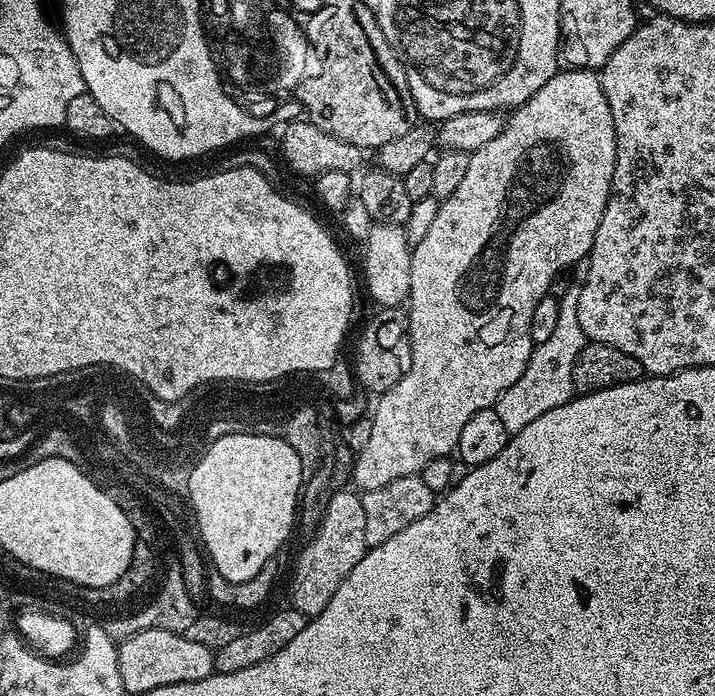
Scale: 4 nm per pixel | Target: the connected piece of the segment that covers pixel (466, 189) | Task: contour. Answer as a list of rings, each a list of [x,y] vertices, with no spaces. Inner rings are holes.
[[[568,68],[558,70],[538,94],[534,94],[524,104],[511,109],[510,115],[505,119],[504,129],[498,138],[486,142],[482,150],[471,153],[470,166],[466,170],[462,183],[454,194],[440,200],[440,209],[434,217],[430,230],[412,248],[412,261],[410,262],[410,294],[406,301],[408,314],[408,329],[410,330],[410,370],[390,390],[379,393],[380,400],[370,412],[372,425],[370,426],[370,439],[366,446],[355,453],[355,464],[351,479],[357,489],[369,492],[378,490],[378,486],[386,486],[386,482],[394,482],[394,478],[406,478],[420,474],[428,462],[443,456],[451,457],[456,451],[458,438],[462,438],[462,429],[478,410],[493,407],[496,400],[518,378],[522,378],[522,370],[526,370],[526,362],[530,362],[533,350],[530,322],[534,314],[534,306],[542,302],[542,298],[552,291],[552,280],[561,275],[571,264],[576,264],[587,257],[592,249],[594,234],[598,234],[598,222],[602,222],[602,214],[606,210],[608,195],[612,189],[612,179],[616,169],[616,135],[614,134],[614,118],[610,114],[610,106],[606,102],[606,94],[602,94],[602,82],[595,71],[586,68]]]

